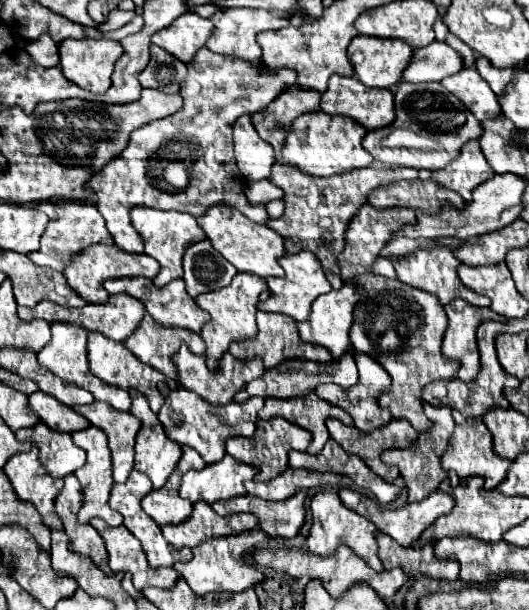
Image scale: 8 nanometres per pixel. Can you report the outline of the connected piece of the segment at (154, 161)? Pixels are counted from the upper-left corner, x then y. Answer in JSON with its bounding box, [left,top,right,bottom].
[86,48,299,252]

